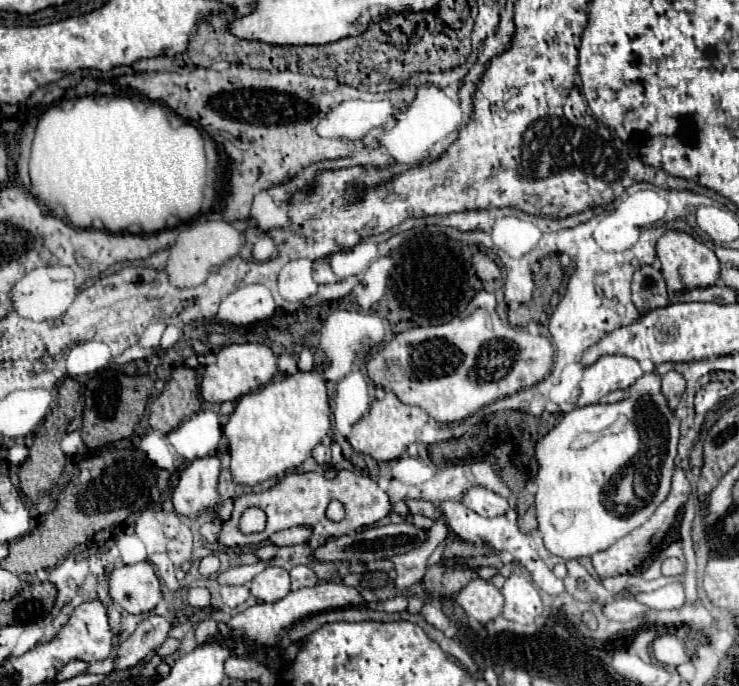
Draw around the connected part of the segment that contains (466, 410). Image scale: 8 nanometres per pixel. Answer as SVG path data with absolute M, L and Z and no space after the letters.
M482 290L472 298L468 308L460 316L454 316L448 324L418 326L396 334L392 342L368 362L370 380L376 386L392 390L402 404L424 408L424 412L428 412L428 416L440 424L460 422L498 398L512 396L528 386L538 384L552 368L554 348L550 340L544 336L534 336L526 328L502 322L496 306L495 296Z

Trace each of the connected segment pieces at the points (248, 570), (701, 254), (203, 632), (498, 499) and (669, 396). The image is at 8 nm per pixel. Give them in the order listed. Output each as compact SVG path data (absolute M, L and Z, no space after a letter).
M256 562L252 566L236 566L236 568L222 572L218 576L218 582L220 584L244 584L244 582L250 582L264 568L266 568L266 562Z
M666 232L656 244L656 252L662 262L662 276L668 284L668 292L672 294L682 294L694 288L708 288L714 286L720 278L720 262L716 260L716 254L708 246L694 240L690 234Z
M204 620L204 622L200 622L198 628L196 628L196 640L198 640L198 642L206 642L206 638L210 638L210 636L216 632L216 628L218 628L218 624L216 624L214 620Z
M476 486L476 488L470 488L466 494L464 494L464 504L474 510L476 514L480 516L502 516L504 512L508 512L510 504L506 498L482 488L482 486Z
M670 370L668 374L662 376L662 392L664 392L664 396L666 396L666 400L668 400L668 406L670 406L672 410L678 406L680 396L682 396L684 390L686 390L686 380L684 380L682 374Z

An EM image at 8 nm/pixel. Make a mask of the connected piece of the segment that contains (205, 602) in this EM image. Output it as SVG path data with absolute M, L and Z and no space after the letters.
M190 588L188 602L194 608L208 608L210 606L210 592L206 588Z

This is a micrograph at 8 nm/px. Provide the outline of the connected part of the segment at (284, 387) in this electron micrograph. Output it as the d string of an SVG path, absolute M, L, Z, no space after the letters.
M314 368L312 372L296 372L294 376L276 378L268 386L262 386L260 390L246 394L240 398L234 414L224 426L224 436L228 440L228 452L230 452L230 470L232 478L238 486L256 486L260 482L266 482L270 478L282 476L288 470L298 468L314 450L316 444L320 444L330 434L330 404L326 396L326 382L322 378L322 372Z

